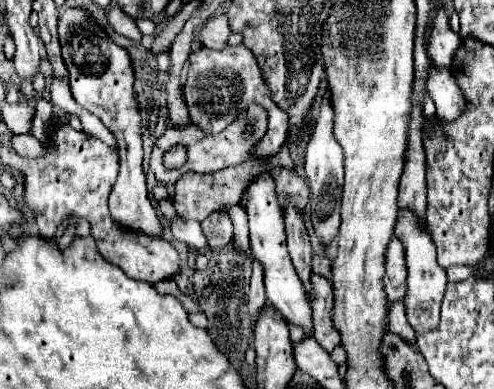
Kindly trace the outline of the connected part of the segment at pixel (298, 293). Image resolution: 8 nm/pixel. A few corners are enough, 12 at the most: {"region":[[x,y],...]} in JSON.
{"region":[[266,172],[248,188],[252,256],[268,302],[312,336],[312,308],[292,266]]}

